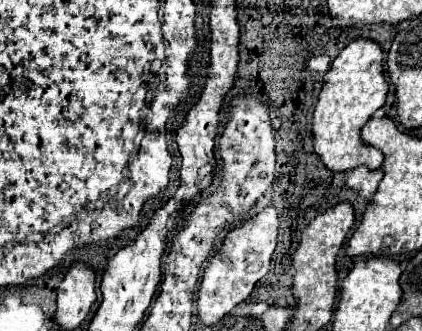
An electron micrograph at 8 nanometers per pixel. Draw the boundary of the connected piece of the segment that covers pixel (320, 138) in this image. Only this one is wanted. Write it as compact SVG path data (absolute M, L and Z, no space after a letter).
M358 38L336 56L330 70L324 74L324 86L314 110L312 132L314 150L332 172L344 172L362 164L374 170L384 162L382 152L368 146L360 136L362 126L380 106L384 106L390 90L384 56L386 54L378 42L370 38Z

